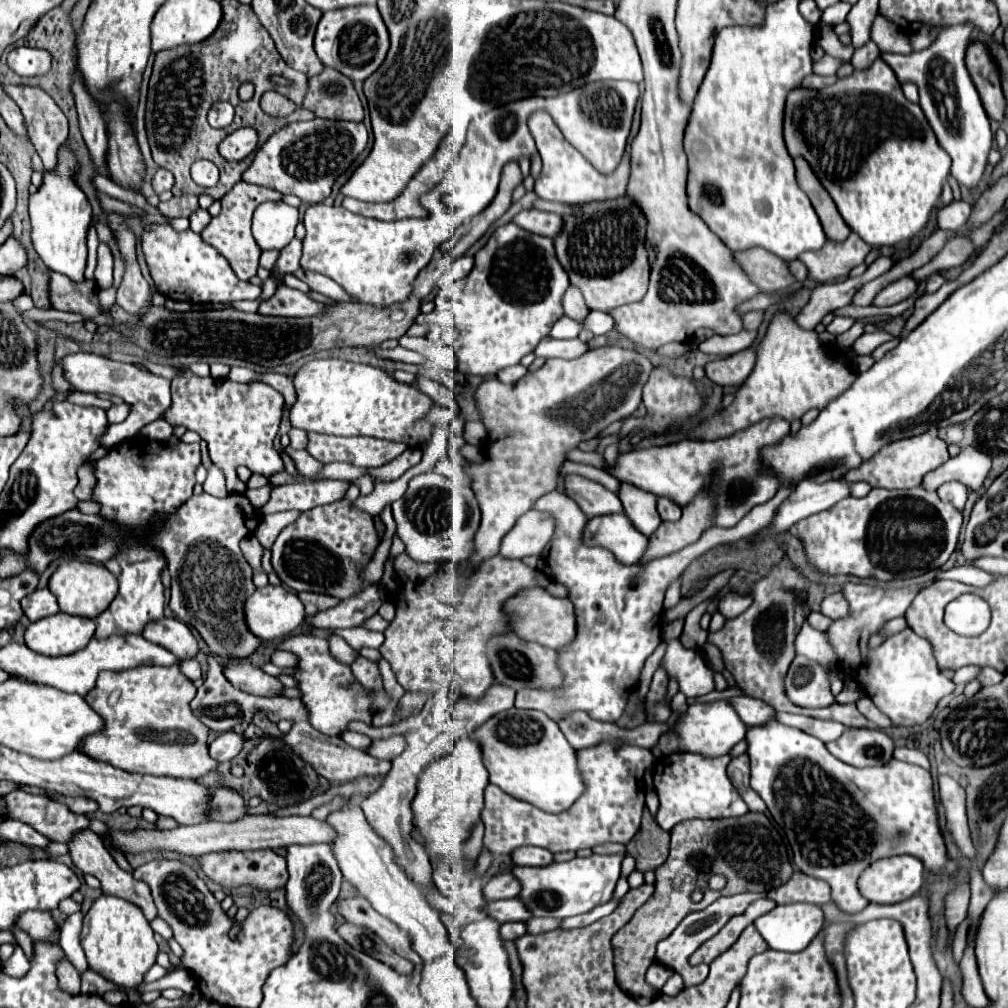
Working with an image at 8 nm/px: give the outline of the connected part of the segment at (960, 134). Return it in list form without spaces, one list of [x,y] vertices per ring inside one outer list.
[[[952,25],[940,31],[938,39],[924,51],[910,53],[910,55],[896,55],[896,53],[882,53],[882,59],[894,69],[900,83],[912,81],[920,89],[920,107],[936,133],[936,139],[944,151],[952,157],[952,175],[954,179],[974,189],[978,187],[984,169],[988,165],[988,155],[992,149],[992,131],[986,111],[980,103],[976,87],[968,77],[964,65],[964,53],[968,47],[968,39],[972,35],[972,25]]]

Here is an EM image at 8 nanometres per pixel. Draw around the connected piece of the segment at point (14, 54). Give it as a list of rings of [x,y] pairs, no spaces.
[[[18,47],[8,53],[8,65],[22,77],[44,75],[46,71],[50,71],[50,61],[52,57],[48,51],[32,47]]]

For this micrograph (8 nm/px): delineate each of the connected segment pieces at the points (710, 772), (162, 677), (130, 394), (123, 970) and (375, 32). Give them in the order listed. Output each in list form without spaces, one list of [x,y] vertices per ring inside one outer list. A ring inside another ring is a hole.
[[[676,753],[662,757],[654,763],[654,789],[660,799],[660,809],[656,815],[658,825],[664,831],[670,831],[676,823],[686,819],[724,819],[740,817],[748,811],[742,797],[736,793],[734,785],[726,775],[726,765],[730,763],[728,755],[716,759],[704,759],[692,753]]]
[[[176,659],[170,667],[144,665],[100,673],[92,693],[86,693],[84,699],[104,719],[104,727],[84,737],[78,751],[128,773],[172,777],[202,777],[210,773],[218,763],[208,757],[208,729],[190,709],[196,687],[180,671],[180,663],[182,659]],[[146,729],[152,729],[156,739],[150,739]]]
[[[74,353],[74,355],[66,355],[62,359],[62,367],[64,367],[64,375],[66,379],[72,383],[74,389],[78,391],[88,391],[88,393],[108,393],[108,395],[116,395],[120,397],[124,403],[130,405],[130,413],[124,419],[124,423],[120,425],[112,425],[104,437],[100,437],[102,447],[112,449],[116,447],[116,443],[126,441],[128,437],[134,437],[140,433],[142,427],[146,427],[152,421],[164,419],[166,411],[172,405],[170,399],[170,381],[158,375],[152,375],[146,369],[140,369],[136,365],[130,363],[120,363],[120,361],[110,361],[102,355],[92,355],[92,353]]]
[[[102,895],[100,899],[96,899],[90,911],[84,915],[80,945],[92,971],[116,985],[124,985],[126,989],[130,989],[130,1003],[140,1001],[140,995],[132,989],[144,981],[144,975],[156,963],[158,945],[154,941],[154,931],[150,923],[144,921],[144,915],[140,913],[140,909],[136,909],[136,905],[128,905],[128,901],[120,901],[118,897]]]
[[[358,5],[326,11],[318,23],[314,49],[326,67],[332,67],[352,81],[364,81],[370,77],[388,53],[388,31],[376,5]]]

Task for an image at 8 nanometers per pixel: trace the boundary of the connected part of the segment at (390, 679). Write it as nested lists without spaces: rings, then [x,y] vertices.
[[[384,659],[378,661],[378,671],[380,671],[380,675],[382,675],[382,683],[384,683],[386,693],[388,693],[392,699],[398,701],[398,699],[404,695],[404,689],[402,689],[402,685],[398,685],[398,681],[396,681],[396,677],[394,677],[390,665],[388,665]]]

